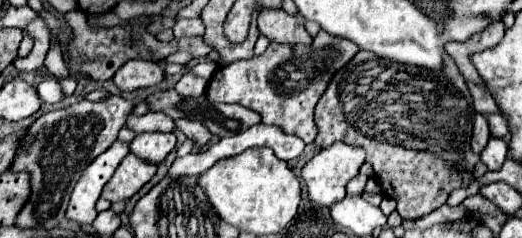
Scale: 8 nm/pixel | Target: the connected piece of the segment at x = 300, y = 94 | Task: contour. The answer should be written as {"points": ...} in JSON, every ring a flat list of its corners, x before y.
{"points":[[320,31,310,45,270,43,262,55,220,67,208,83,206,97,218,103,242,103,244,107,258,111,264,125,276,125,290,135,300,135,304,143,312,143,318,133,314,123,314,107,318,99,338,69,342,69,358,51,356,43,326,35,326,31]]}

